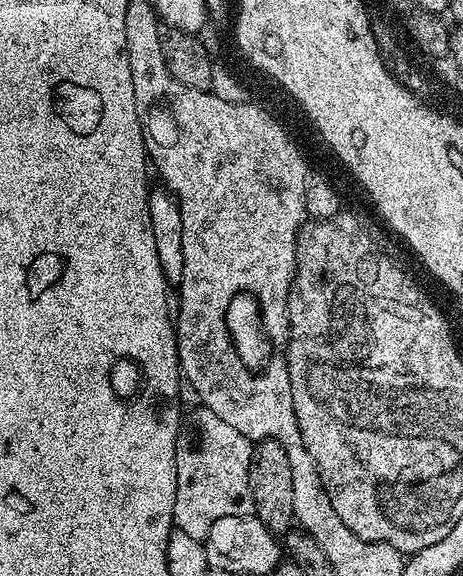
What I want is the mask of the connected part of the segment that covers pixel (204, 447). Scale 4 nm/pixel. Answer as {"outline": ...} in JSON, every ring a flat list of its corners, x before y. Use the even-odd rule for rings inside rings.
{"outline":[[205,408,199,409,198,443,195,446,179,445,176,456,176,500,174,501,174,526,188,532,188,536,205,540,212,524,224,516,246,516,254,509,252,492,248,488,248,464,250,463,249,438,246,438,236,428,230,427,216,412]]}

